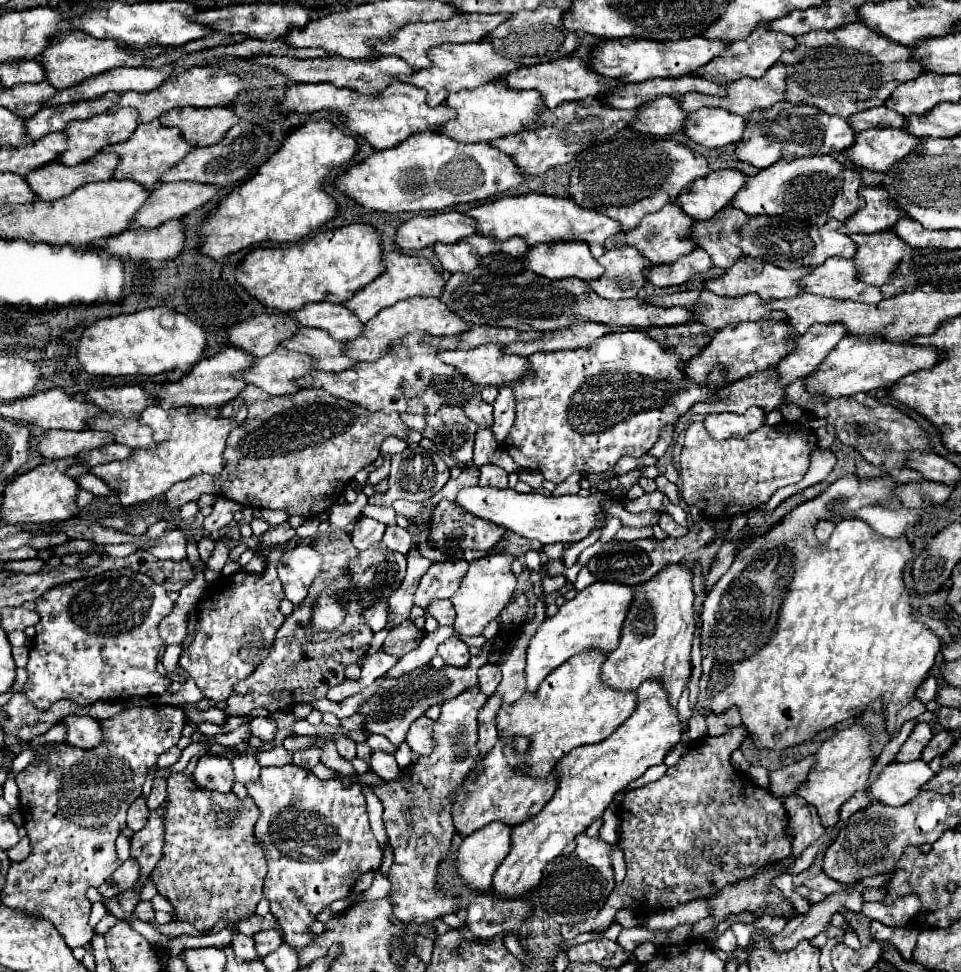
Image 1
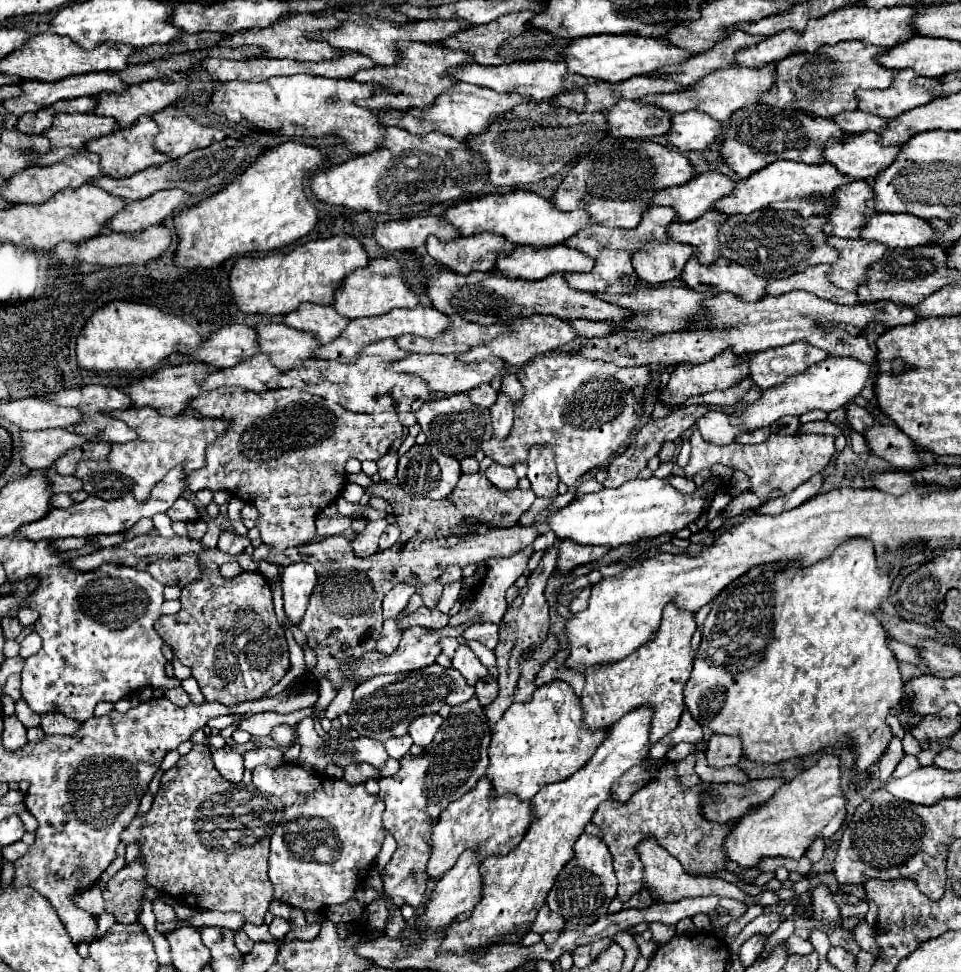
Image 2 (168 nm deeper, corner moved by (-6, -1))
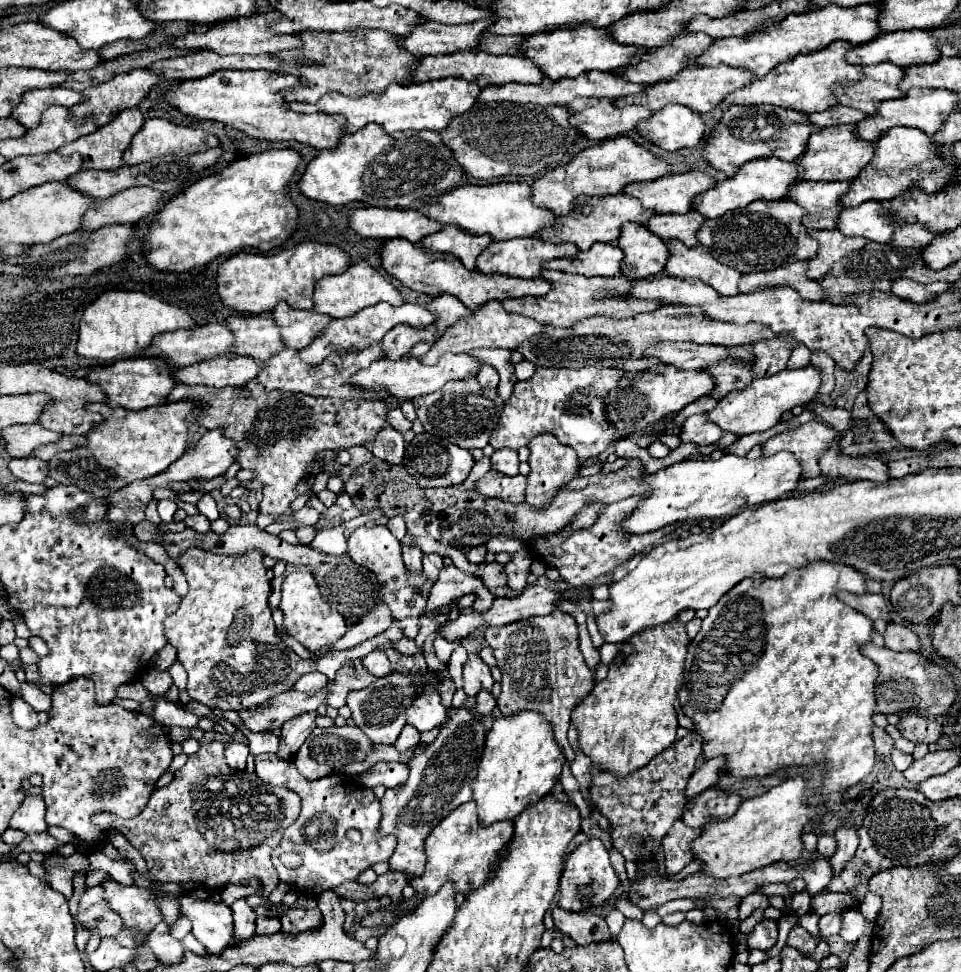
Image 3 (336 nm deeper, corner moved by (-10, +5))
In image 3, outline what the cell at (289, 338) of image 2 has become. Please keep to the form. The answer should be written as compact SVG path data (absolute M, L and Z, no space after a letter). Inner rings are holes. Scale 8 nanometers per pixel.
M228 317L224 321L228 329L234 333L234 341L230 353L252 357L258 363L266 363L280 347L280 327L276 327L270 317Z

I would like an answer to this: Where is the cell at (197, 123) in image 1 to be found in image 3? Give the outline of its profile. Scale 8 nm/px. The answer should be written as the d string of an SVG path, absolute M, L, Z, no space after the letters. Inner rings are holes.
M148 119L142 129L132 137L130 147L124 153L124 163L126 165L140 165L144 161L150 161L154 157L166 157L166 155L192 155L192 153L200 153L200 151L208 151L212 147L218 145L218 139L212 133L206 133L202 129L194 129L194 127L182 127L182 125L174 125L166 119Z

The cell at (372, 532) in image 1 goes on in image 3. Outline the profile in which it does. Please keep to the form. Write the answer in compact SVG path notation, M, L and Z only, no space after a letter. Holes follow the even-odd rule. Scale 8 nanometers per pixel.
M372 525L372 527L358 527L348 537L348 557L362 565L364 569L372 571L376 575L376 581L380 584L380 596L378 603L385 603L392 611L392 617L400 621L400 631L408 639L416 639L420 623L418 617L426 611L426 601L432 589L432 581L422 571L410 571L402 561L402 549L400 541L384 527L384 525ZM386 588L386 589L385 589ZM384 592L384 593L383 593Z

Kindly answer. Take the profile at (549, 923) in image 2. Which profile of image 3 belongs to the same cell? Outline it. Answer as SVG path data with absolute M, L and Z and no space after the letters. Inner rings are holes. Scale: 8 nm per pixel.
M554 907L552 909L552 919L554 919L556 929L570 935L578 945L588 945L596 939L598 939L598 943L604 943L604 941L612 939L606 921L600 915L572 913L572 911L564 911L564 909Z

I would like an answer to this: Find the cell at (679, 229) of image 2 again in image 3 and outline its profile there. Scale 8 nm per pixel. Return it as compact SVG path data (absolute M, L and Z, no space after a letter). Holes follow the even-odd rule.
M688 211L684 215L654 215L646 229L650 229L660 239L678 239L688 247L696 247L696 231L704 223L704 217L698 211Z

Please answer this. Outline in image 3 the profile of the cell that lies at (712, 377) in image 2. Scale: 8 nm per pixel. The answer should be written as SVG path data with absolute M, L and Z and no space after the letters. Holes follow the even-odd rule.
M656 365L646 371L624 373L618 385L606 395L604 409L608 423L612 423L620 437L640 437L646 433L646 427L658 423L666 415L674 415L684 409L688 403L708 395L714 387L714 379L704 371L680 371L668 365Z

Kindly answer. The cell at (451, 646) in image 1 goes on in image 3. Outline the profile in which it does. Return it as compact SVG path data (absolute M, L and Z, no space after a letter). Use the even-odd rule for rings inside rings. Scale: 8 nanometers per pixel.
M472 653L468 655L468 661L464 665L464 691L468 697L476 697L482 689L492 691L492 675L490 667L480 659L480 655Z

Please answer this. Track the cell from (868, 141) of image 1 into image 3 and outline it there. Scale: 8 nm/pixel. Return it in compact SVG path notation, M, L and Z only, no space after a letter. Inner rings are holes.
M836 125L812 133L804 147L804 153L796 159L796 163L802 167L800 179L804 181L850 181L868 165L872 155L874 145L856 137L856 125Z

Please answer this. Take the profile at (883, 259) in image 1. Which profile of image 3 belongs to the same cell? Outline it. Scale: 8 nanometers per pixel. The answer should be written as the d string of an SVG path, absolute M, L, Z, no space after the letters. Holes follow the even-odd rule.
M808 229L808 235L812 235L812 239L818 241L818 253L814 259L808 261L808 269L806 269L806 275L810 279L822 279L824 273L830 271L838 259L842 259L846 253L858 251L866 245L864 237L846 237L836 229L832 229L832 231Z

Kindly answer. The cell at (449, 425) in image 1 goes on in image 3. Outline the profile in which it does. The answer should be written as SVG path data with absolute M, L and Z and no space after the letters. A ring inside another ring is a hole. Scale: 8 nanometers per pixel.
M468 377L462 381L448 381L442 389L418 397L412 401L418 403L418 419L422 421L424 429L440 439L450 439L452 443L464 449L484 449L490 441L490 433L494 431L504 401L498 397L496 389L482 389L476 377Z

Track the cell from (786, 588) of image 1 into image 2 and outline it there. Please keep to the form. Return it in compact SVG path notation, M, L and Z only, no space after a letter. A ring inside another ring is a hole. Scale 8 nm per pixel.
M852 537L844 541L840 547L834 549L834 553L818 561L814 565L804 567L802 563L790 561L788 569L776 569L774 565L756 565L742 577L738 577L734 583L730 583L714 601L712 611L708 613L704 621L704 631L702 631L702 643L700 649L694 657L694 669L692 677L688 679L688 685L684 687L684 703L686 709L692 713L692 717L702 725L708 727L712 733L726 733L726 735L740 735L744 755L752 761L758 763L780 763L792 757L804 757L810 753L820 751L822 747L830 747L838 743L838 737L848 735L852 741L858 745L858 761L856 767L858 771L866 771L872 763L876 763L884 751L890 745L892 731L886 725L888 713L898 705L902 699L902 675L900 675L900 661L888 647L888 641L892 639L886 631L886 627L878 621L876 611L882 609L882 601L890 597L892 589L892 579L890 579L890 569L886 565L878 563L876 551L872 547L872 541L864 537Z

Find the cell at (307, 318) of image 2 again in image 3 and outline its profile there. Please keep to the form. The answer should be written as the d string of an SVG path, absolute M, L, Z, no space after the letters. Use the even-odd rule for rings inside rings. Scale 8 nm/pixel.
M284 301L272 309L272 319L280 327L282 343L296 351L306 347L322 331L322 327L332 321L330 317L314 311L292 309Z

